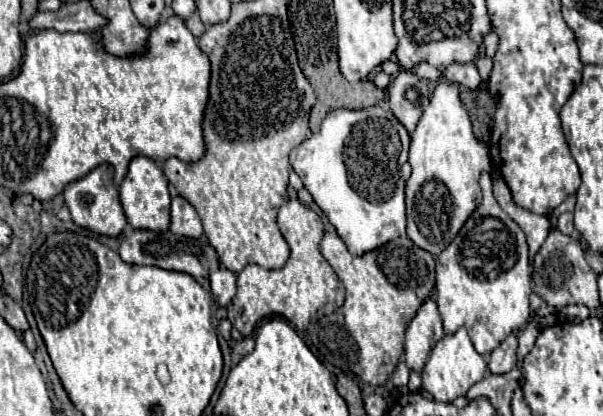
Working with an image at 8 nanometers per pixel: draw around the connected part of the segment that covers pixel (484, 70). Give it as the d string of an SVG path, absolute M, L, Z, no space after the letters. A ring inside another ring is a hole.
M483 51L477 55L475 59L475 65L479 69L479 75L481 75L481 85L479 85L479 91L485 91L487 89L487 81L489 81L489 75L491 75L491 69L493 69L493 61L491 57L487 57Z

